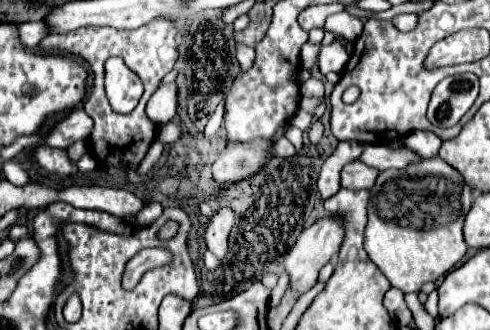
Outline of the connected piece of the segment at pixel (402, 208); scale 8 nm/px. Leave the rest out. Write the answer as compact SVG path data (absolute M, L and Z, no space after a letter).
M440 156L420 160L410 168L384 170L378 174L370 192L368 224L364 230L364 250L368 258L380 268L388 282L406 292L418 292L424 282L436 280L450 272L466 254L466 242L462 238L464 218L474 202L474 190L462 180L462 176L446 164Z

